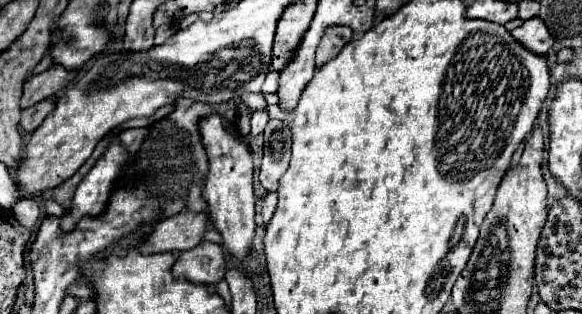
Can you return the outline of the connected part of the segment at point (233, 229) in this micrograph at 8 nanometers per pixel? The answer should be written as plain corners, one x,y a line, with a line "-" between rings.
208,115
200,121
200,137
208,153
210,171
204,179
202,195
208,204
214,229
222,233
224,247
240,261
246,259
254,237
254,193
252,193
252,151
244,135
228,133
218,115

